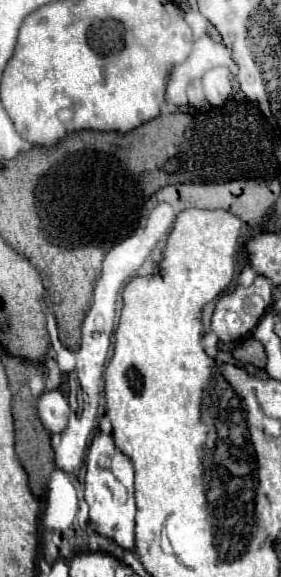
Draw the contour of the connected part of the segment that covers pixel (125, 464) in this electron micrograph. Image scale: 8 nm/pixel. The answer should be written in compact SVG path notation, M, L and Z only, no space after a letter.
M98 433L90 445L86 457L86 489L84 499L90 507L88 523L92 529L112 541L116 541L122 549L134 551L134 467L130 459L116 449L112 435Z

